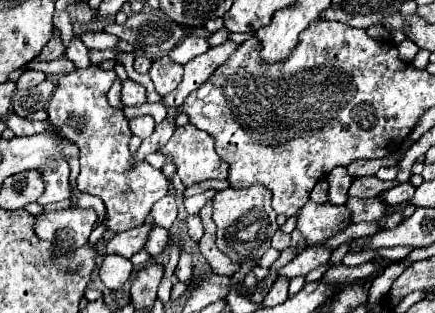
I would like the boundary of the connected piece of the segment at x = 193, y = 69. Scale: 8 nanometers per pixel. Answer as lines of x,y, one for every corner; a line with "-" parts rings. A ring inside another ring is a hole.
224,41
222,45
216,45
216,47
208,49
206,53
188,61
184,65
182,83
170,95
166,95
162,99
162,103
166,107
182,105
184,99
188,97
188,93
198,89
214,73
214,69
218,69
218,65
222,65
222,61
228,61
228,57
230,57
230,53
234,53
234,49
238,49
238,45
234,41

